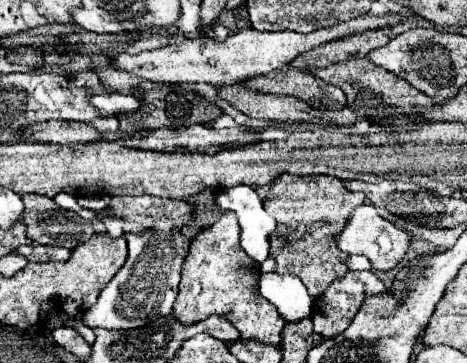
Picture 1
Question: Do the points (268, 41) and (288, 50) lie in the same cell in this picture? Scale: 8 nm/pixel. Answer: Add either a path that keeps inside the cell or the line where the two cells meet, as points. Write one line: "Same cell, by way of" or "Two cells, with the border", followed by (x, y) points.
Same cell, by way of (278, 49)

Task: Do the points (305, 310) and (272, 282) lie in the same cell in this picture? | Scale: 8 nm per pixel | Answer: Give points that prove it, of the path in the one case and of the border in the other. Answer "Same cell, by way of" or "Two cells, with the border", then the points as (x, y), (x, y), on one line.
Same cell, by way of (289, 298)

